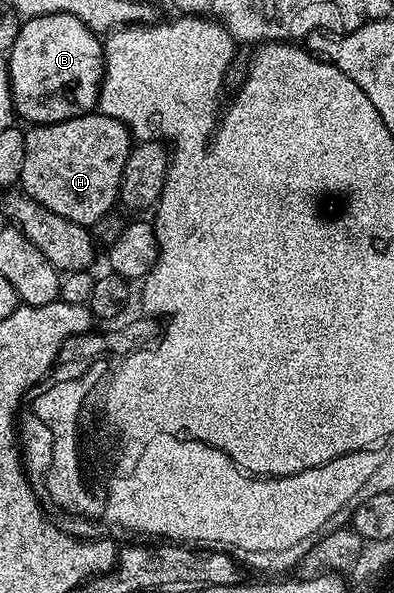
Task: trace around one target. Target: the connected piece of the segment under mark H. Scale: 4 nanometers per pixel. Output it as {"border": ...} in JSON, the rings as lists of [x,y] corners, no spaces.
{"border":[[[91,112],[67,122],[31,125],[25,136],[20,183],[26,189],[25,197],[87,228],[115,209],[124,164],[132,149],[132,135],[123,122]]]}

